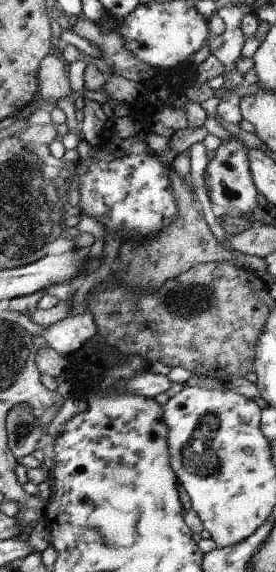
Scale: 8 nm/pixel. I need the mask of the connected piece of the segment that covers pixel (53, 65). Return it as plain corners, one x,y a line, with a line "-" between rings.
56,51
42,58
37,68
38,95
56,100
70,94
67,66

